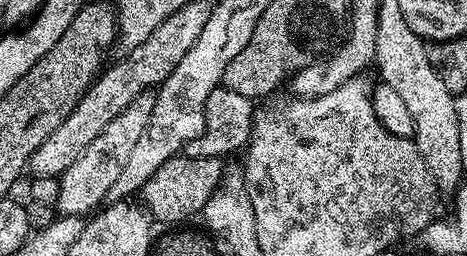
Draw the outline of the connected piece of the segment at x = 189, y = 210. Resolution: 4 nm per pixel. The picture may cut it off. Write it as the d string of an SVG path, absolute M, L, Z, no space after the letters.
M181 153L175 159L166 161L166 165L162 165L162 169L158 169L158 173L154 173L154 177L150 177L150 181L146 181L142 192L142 203L149 215L157 224L160 223L182 223L184 225L187 219L192 219L201 214L206 205L206 201L210 201L210 197L220 187L220 180L224 176L226 163L224 159L215 159L214 157L202 157L201 159L190 159L187 155Z

